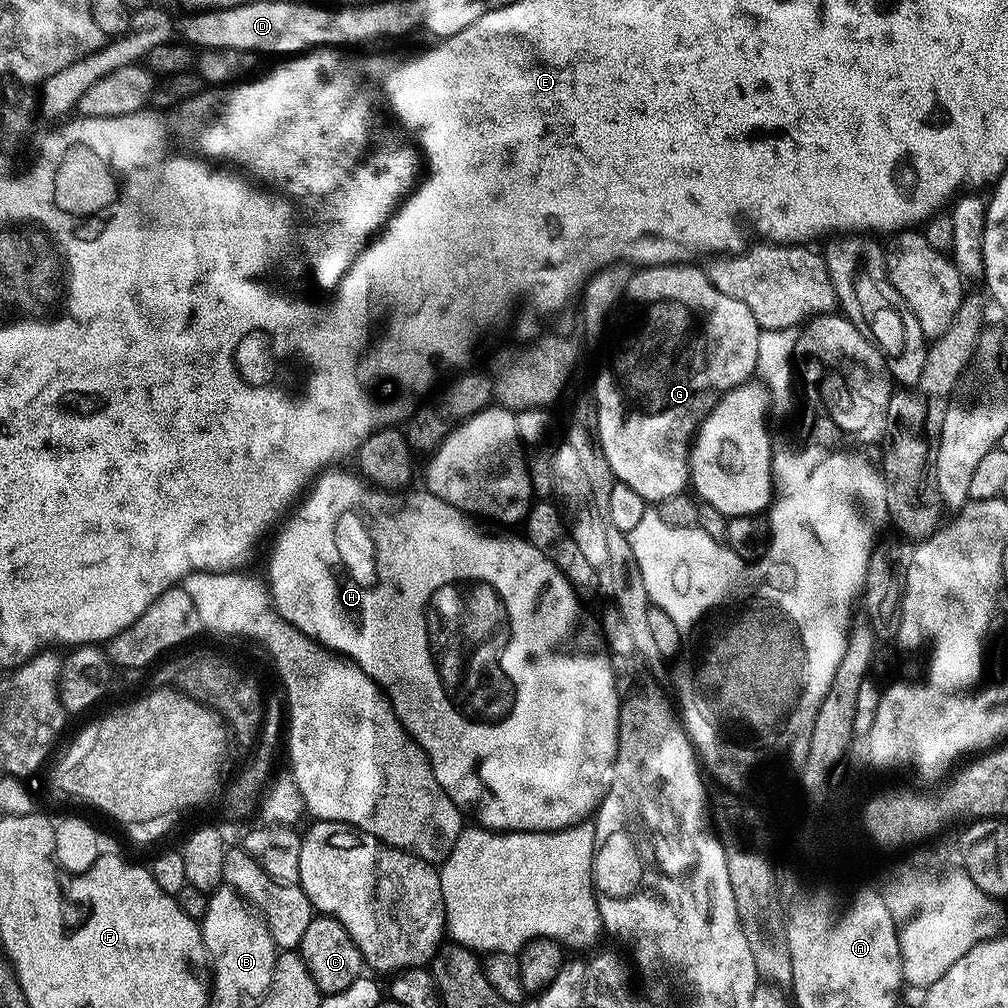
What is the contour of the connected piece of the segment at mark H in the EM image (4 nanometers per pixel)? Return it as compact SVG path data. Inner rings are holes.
M325 470L316 477L310 488L312 500L305 499L303 501L303 503L305 502L304 508L297 507L287 517L283 527L279 529L279 532L281 531L280 537L277 538L276 545L272 548L272 557L268 560L269 577L267 576L270 581L270 600L274 605L275 612L286 622L293 624L302 634L312 637L316 643L325 645L330 651L349 660L357 661L360 669L374 683L384 689L392 704L394 714L400 720L400 725L411 734L416 745L428 755L428 761L434 770L434 778L438 778L438 786L442 786L442 790L446 790L446 794L459 806L461 813L467 814L469 817L472 815L476 819L473 821L479 827L487 828L493 832L561 832L564 828L573 828L574 825L587 821L599 808L602 798L607 794L610 786L612 766L618 750L618 726L620 725L622 696L616 690L616 679L612 673L612 657L603 636L601 636L601 631L593 621L591 624L588 620L580 620L581 601L578 599L576 589L572 587L571 582L564 577L562 570L558 570L558 566L554 566L554 562L550 562L550 558L546 558L542 554L542 550L538 550L528 539L521 538L519 535L517 535L518 537L487 536L482 529L475 528L471 524L473 521L465 513L446 502L442 502L442 498L438 498L433 492L427 490L422 492L424 508L380 508L380 500L375 496L377 493L359 475L353 474L351 476L348 472L336 471L340 470Z

